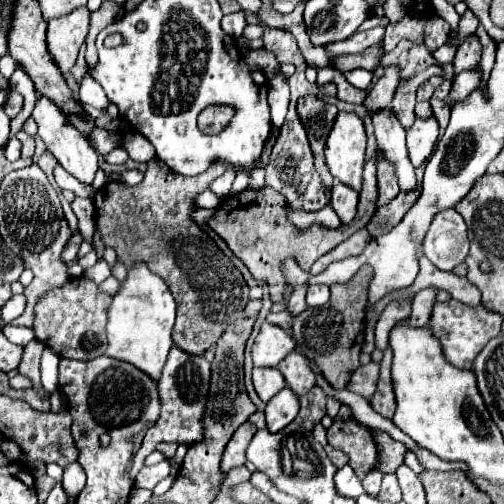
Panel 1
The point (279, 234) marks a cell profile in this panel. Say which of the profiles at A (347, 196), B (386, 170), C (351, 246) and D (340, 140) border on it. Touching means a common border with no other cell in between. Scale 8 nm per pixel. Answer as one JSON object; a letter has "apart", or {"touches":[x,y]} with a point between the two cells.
{"A":{"touches":[356,210]},"B":{"touches":[376,182]},"C":{"touches":[335,246]},"D":{"touches":[362,177]}}

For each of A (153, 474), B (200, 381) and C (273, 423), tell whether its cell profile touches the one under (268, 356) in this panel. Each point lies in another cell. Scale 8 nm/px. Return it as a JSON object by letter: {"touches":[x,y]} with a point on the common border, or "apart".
{"A":"apart","B":"apart","C":"apart"}

